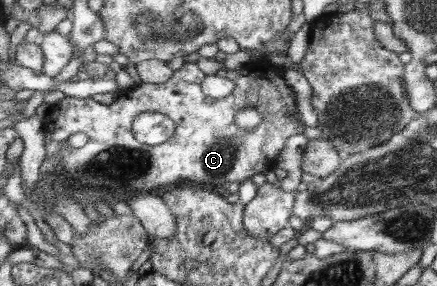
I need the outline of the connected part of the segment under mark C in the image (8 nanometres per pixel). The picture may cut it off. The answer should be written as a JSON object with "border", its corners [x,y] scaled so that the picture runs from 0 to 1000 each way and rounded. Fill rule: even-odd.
{"border":[[[609,203],[572,213],[554,234],[551,245],[524,245],[517,238],[503,241],[494,252],[494,266],[508,266],[508,273],[522,273],[522,280],[531,280],[535,287],[533,322],[517,336],[517,343],[508,343],[506,350],[485,346],[481,339],[471,339],[460,315],[460,287],[469,259],[465,259],[462,245],[453,234],[451,220],[428,217],[421,220],[419,231],[400,245],[396,262],[389,269],[389,280],[375,287],[373,294],[346,294],[346,290],[323,290],[307,308],[297,308],[291,318],[284,318],[275,329],[263,357],[256,357],[249,371],[243,364],[229,364],[229,357],[220,357],[211,343],[176,343],[149,336],[144,350],[137,350],[128,367],[117,371],[112,395],[103,406],[101,451],[103,451],[103,510],[105,510],[105,549],[101,570],[94,577],[94,619],[114,615],[114,608],[133,608],[133,615],[142,615],[142,629],[151,629],[151,643],[156,643],[156,661],[162,654],[169,661],[188,657],[206,657],[211,671],[220,671],[222,682],[236,682],[243,692],[245,710],[256,720],[254,699],[275,699],[291,703],[307,682],[307,675],[325,675],[325,671],[348,671],[348,657],[362,657],[362,650],[375,650],[375,643],[407,643],[407,636],[439,636],[439,643],[471,643],[467,657],[476,661],[476,643],[481,650],[508,650],[508,643],[517,643],[517,636],[558,636],[563,622],[574,622],[581,608],[606,605],[613,591],[627,591],[634,584],[634,549],[636,538],[652,514],[654,493],[659,493],[666,479],[673,479],[682,469],[693,469],[698,437],[686,420],[666,420],[670,402],[677,402],[684,388],[680,385],[680,339],[673,325],[673,315],[654,294],[650,273],[645,273],[645,238],[620,224]],[[558,378],[586,378],[595,402],[600,406],[600,423],[590,441],[577,448],[574,455],[556,455],[547,448],[538,434],[538,409],[545,392],[551,392]],[[352,392],[368,395],[378,406],[384,406],[405,441],[403,465],[387,486],[387,493],[373,497],[371,507],[364,510],[336,510],[323,507],[318,500],[307,497],[307,479],[302,472],[302,437],[316,402],[325,402],[327,395]],[[178,462],[188,462],[197,469],[201,479],[201,500],[192,503],[188,517],[165,517],[151,500],[153,486],[160,476],[169,476],[169,469],[178,469]]]}

